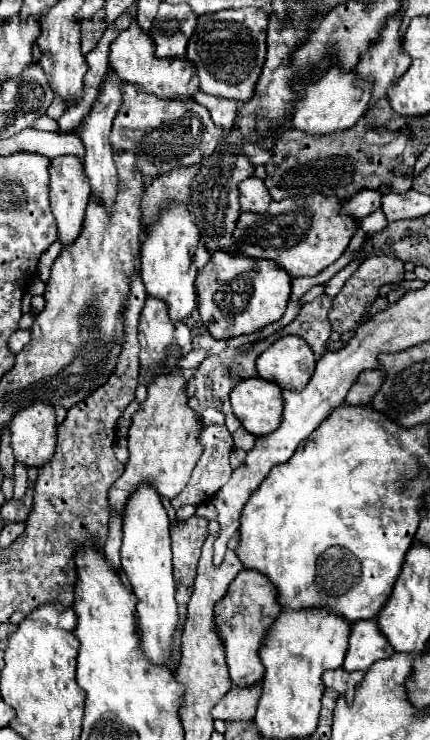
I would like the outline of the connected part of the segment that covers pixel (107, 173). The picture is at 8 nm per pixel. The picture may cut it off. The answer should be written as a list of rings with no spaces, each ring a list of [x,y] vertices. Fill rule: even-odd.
[[[109,71],[105,75],[105,81],[101,83],[101,93],[97,97],[97,101],[93,103],[91,107],[91,113],[87,115],[85,119],[85,125],[81,129],[81,141],[85,145],[85,175],[91,183],[91,195],[95,199],[99,199],[107,209],[113,207],[115,203],[115,195],[117,195],[117,169],[115,169],[115,161],[113,161],[113,149],[109,145],[109,133],[111,133],[111,127],[113,127],[113,119],[121,107],[121,91],[119,91],[119,85],[121,85],[121,79]]]

